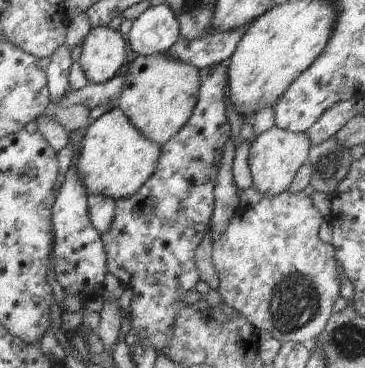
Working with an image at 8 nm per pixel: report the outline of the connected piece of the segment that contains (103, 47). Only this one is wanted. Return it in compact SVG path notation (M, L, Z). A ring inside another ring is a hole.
M109 27L92 29L80 47L80 63L90 83L103 83L114 78L126 60L126 37Z

